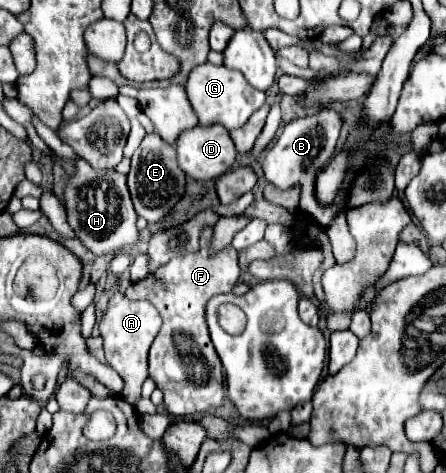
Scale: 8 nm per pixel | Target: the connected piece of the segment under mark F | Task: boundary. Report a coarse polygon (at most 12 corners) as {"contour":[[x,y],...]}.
{"contour":[[232,246],[196,254],[132,282],[130,300],[164,320],[148,374],[176,418],[224,402],[222,362],[204,312],[232,292]]}

